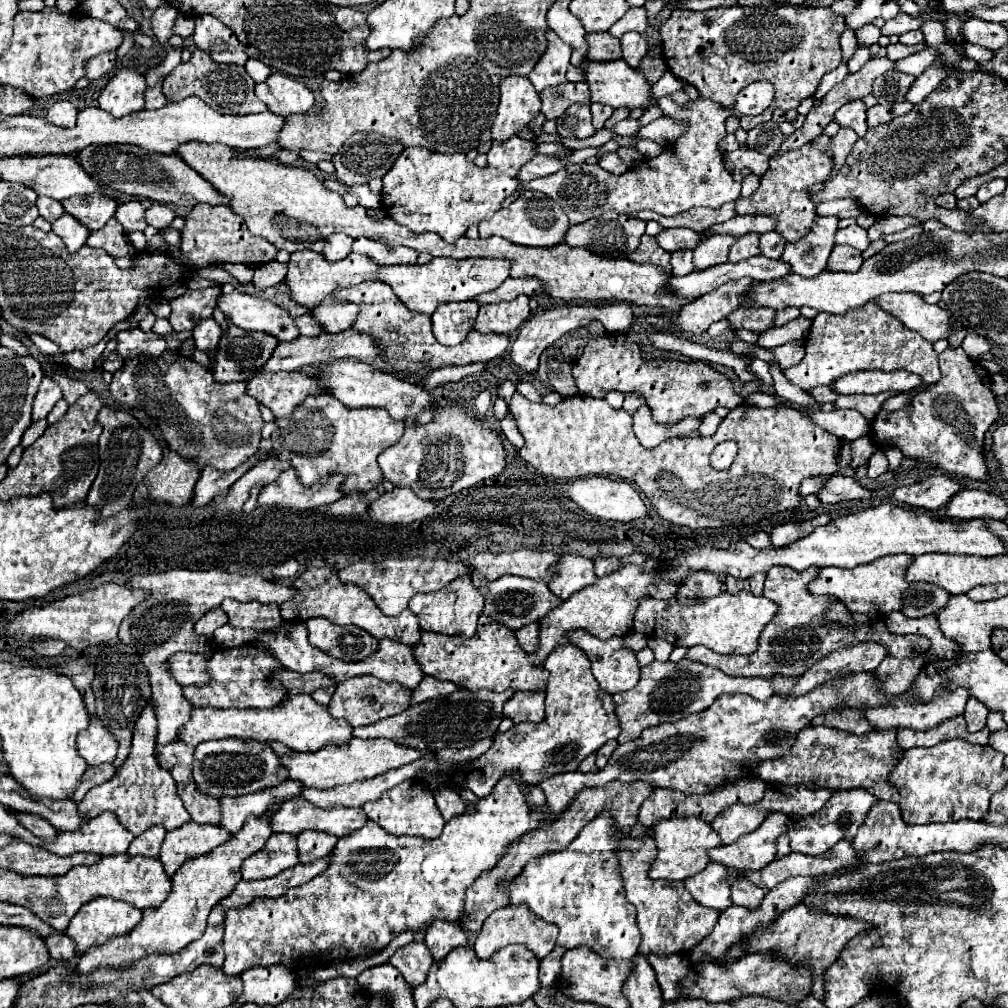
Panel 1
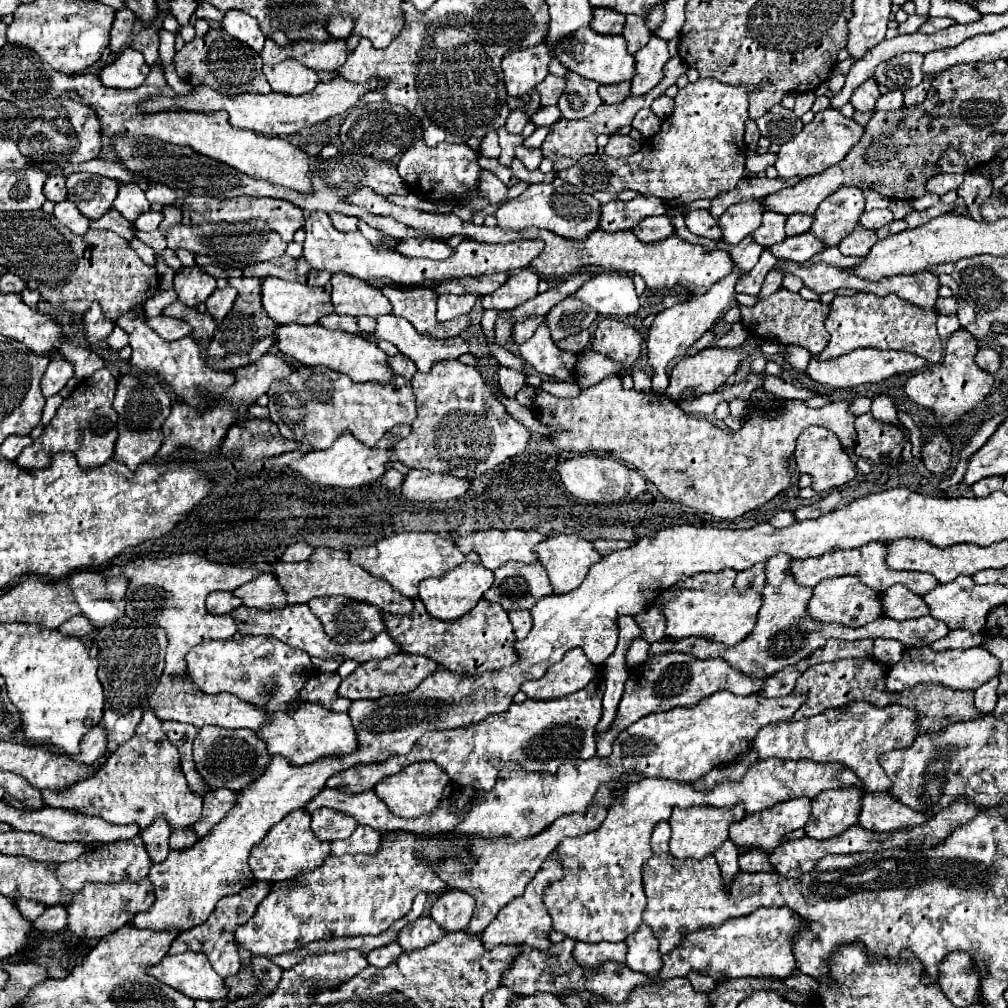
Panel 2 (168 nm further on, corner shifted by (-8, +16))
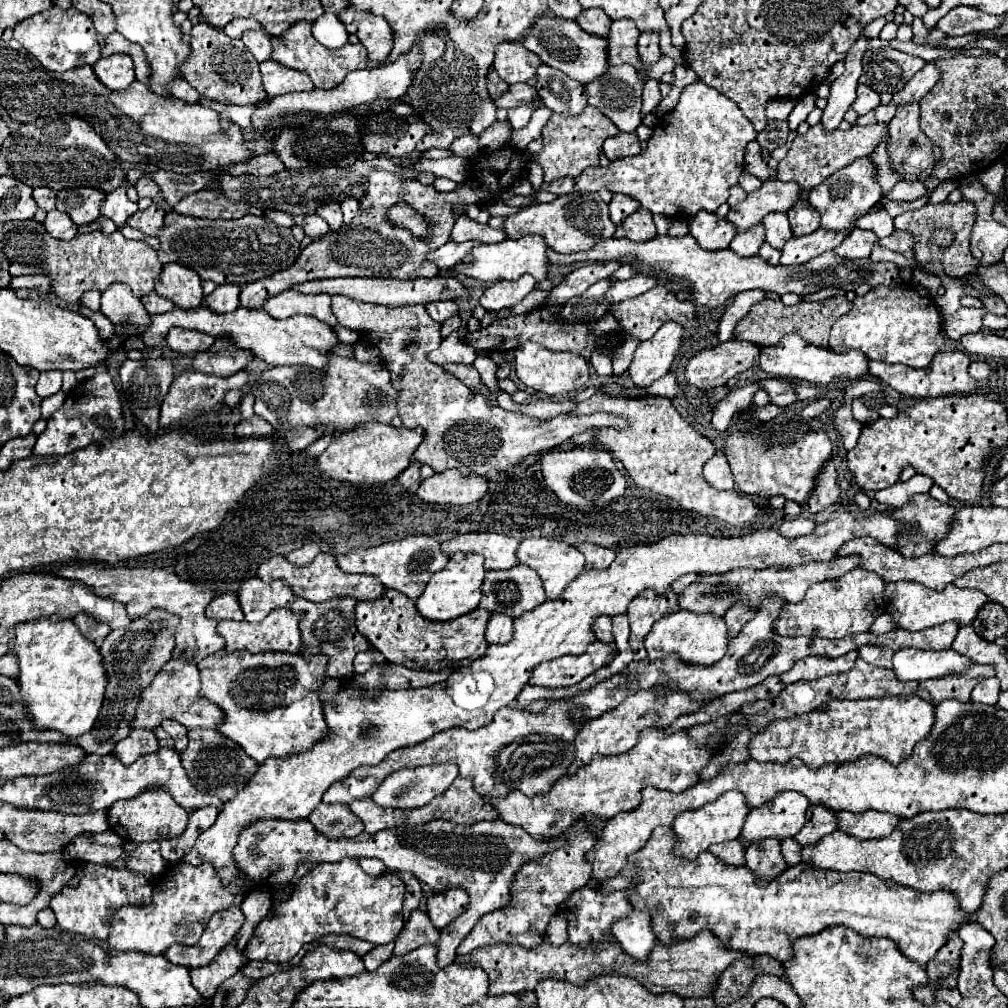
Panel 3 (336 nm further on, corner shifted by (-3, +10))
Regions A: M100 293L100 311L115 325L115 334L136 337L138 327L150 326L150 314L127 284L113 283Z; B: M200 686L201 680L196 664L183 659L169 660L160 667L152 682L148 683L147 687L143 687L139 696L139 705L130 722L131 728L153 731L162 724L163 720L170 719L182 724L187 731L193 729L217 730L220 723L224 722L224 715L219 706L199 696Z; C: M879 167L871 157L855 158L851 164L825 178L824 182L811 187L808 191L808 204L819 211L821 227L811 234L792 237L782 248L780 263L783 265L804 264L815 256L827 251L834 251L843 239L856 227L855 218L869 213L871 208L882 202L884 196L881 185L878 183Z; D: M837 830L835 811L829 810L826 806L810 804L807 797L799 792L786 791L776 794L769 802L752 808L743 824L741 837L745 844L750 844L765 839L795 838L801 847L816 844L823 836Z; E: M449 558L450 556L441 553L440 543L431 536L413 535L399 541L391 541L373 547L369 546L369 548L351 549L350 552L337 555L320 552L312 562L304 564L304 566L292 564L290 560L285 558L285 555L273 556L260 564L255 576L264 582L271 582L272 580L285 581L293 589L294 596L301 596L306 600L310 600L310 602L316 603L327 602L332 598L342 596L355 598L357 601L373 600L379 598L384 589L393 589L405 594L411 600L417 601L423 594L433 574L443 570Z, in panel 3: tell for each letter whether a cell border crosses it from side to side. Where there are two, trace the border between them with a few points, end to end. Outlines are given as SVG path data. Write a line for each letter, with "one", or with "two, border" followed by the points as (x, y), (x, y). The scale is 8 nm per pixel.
A: one
B: one
C: two, border (854, 220), (844, 229), (840, 230), (821, 227)
D: two, border (810, 804), (806, 810), (803, 825), (791, 836)
E: two, border (334, 555), (334, 561), (343, 571), (373, 575), (384, 588)

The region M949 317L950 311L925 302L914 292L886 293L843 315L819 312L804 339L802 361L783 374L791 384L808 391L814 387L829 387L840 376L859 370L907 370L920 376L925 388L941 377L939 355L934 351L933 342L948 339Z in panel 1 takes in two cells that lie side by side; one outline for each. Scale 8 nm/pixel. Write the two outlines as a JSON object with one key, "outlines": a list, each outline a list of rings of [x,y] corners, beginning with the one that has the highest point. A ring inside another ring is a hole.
{"outlines":[[[[886,293],[874,302],[881,310],[898,318],[903,326],[918,332],[928,342],[933,343],[940,338],[948,339],[950,335],[950,311],[942,309],[938,304],[925,302],[918,293]]],[[[873,301],[843,315],[819,312],[804,339],[804,347],[802,361],[783,374],[791,384],[805,391],[814,387],[829,387],[840,376],[859,370],[907,370],[922,378],[922,388],[938,382],[941,377],[939,355],[934,351],[933,343],[903,326],[898,318],[881,310]]]]}

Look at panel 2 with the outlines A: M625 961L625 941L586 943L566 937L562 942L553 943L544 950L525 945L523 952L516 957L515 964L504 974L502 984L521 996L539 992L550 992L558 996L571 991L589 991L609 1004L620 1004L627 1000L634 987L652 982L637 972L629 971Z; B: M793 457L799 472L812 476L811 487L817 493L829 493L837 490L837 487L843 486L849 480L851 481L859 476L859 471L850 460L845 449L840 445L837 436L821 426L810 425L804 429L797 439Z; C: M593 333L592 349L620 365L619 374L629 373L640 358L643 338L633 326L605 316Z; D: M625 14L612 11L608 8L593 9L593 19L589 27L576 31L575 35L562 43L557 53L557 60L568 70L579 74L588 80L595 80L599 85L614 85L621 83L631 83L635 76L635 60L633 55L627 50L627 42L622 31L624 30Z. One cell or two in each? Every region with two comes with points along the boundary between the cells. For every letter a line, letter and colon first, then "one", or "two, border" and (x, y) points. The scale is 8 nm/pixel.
A: two, border (576, 941), (572, 948), (572, 956), (581, 967), (600, 967), (609, 960), (624, 965)
B: one
C: one
D: two, border (589, 27), (599, 33), (621, 35)

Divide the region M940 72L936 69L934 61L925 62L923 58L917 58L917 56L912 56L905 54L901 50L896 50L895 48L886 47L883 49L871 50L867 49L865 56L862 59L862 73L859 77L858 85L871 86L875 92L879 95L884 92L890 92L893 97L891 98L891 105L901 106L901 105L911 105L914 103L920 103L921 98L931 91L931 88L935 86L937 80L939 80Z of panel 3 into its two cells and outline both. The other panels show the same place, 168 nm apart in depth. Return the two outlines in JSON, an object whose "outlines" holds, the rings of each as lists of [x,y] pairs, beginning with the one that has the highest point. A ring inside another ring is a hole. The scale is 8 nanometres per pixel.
{"outlines":[[[[891,47],[867,49],[862,59],[862,73],[858,85],[871,86],[879,95],[884,92],[895,95],[899,90],[903,90],[910,78],[925,67],[925,63],[923,58]]],[[[934,61],[926,62],[925,67],[919,70],[913,78],[909,79],[903,90],[899,90],[891,98],[891,105],[911,105],[920,103],[921,98],[931,91],[939,80],[940,72],[936,69]]]]}

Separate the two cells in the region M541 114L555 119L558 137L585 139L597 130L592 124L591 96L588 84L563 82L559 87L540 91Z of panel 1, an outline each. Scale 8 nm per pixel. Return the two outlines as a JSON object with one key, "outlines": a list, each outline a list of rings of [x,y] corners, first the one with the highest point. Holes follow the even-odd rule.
{"outlines":[[[[563,82],[559,87],[540,91],[541,114],[547,120],[563,115],[572,104],[591,104],[588,84],[580,82]]],[[[572,104],[563,115],[555,118],[558,137],[585,139],[597,130],[592,124],[590,105]]]]}

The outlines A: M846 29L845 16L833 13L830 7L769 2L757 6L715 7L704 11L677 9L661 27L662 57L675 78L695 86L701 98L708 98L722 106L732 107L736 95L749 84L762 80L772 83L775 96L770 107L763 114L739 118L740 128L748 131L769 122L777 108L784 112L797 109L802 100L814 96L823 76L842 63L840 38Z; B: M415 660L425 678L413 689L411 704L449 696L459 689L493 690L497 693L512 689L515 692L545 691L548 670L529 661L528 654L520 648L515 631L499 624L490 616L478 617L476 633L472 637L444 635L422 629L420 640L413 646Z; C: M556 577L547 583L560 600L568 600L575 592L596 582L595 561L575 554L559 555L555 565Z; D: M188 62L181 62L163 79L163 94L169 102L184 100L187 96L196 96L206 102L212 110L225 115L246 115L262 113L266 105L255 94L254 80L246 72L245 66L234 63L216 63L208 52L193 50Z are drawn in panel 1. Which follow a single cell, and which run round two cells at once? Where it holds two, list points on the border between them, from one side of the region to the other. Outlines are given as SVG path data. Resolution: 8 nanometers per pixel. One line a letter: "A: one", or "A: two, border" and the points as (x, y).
A: one
B: two, border (425, 675), (451, 681), (458, 689)
C: one
D: one

